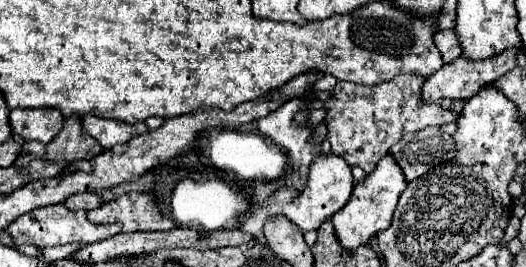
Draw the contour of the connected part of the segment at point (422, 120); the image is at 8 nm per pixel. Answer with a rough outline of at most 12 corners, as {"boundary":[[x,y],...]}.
{"boundary":[[424,78],[338,82],[332,152],[366,174],[402,134],[456,122],[420,100]]}

